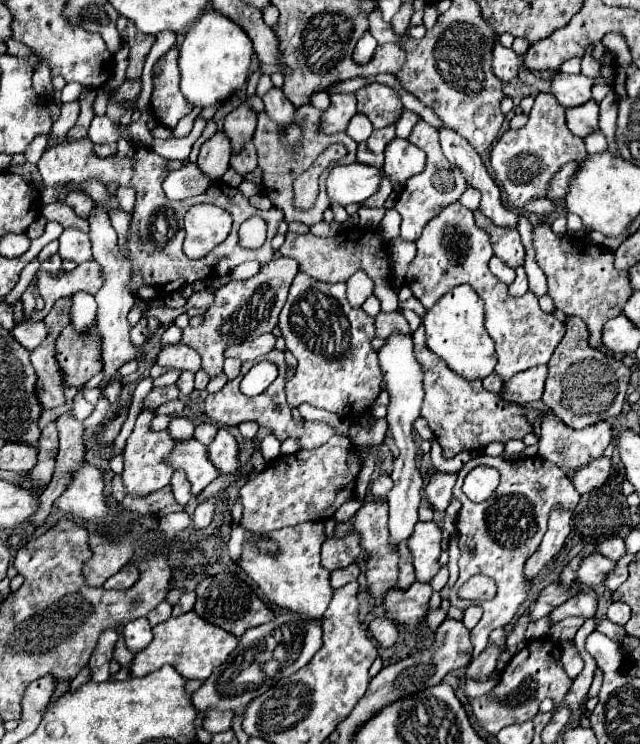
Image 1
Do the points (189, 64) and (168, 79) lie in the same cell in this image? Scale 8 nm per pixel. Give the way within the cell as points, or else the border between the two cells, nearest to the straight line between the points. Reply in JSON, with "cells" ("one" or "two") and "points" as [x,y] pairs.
{"cells":"two","points":[[178,49],[178,67],[181,79],[180,89],[182,90],[184,97],[191,103],[191,106],[194,106]]}

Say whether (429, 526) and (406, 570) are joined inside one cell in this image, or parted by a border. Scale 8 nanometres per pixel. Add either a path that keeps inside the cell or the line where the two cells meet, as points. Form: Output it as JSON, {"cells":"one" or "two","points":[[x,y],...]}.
{"cells":"two","points":[[407,542],[408,549],[411,553],[411,560],[413,563],[413,567],[415,569],[415,576],[417,580]]}

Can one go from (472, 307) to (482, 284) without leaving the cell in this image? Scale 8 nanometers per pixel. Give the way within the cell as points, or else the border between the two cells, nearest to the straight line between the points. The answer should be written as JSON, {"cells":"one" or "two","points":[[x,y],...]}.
{"cells":"two","points":[[451,289],[463,284],[470,284],[472,286],[472,289],[483,299],[485,311],[484,327],[487,331]]}

